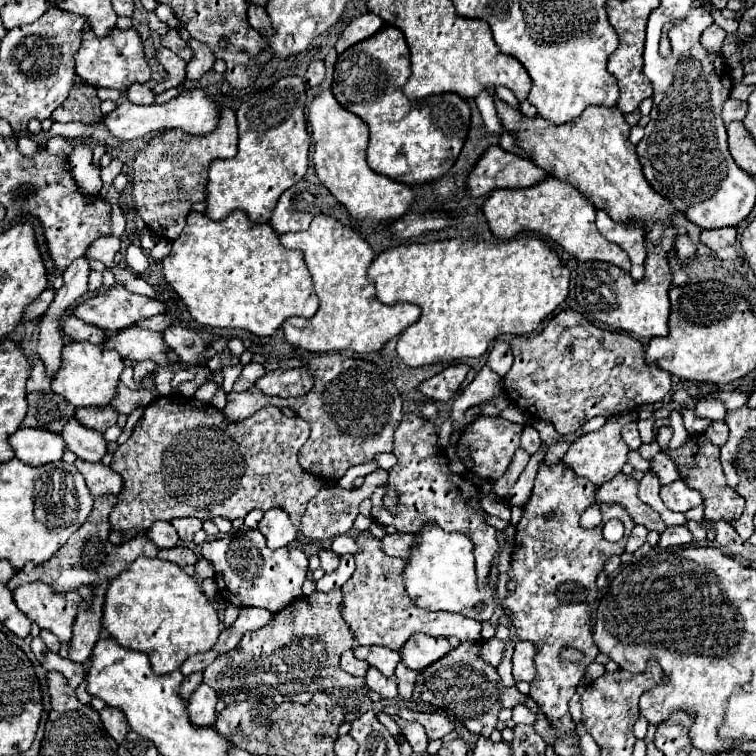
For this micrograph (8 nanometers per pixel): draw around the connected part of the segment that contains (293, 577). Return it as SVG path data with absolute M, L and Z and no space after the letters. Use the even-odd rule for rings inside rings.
M257 529L207 541L203 543L201 555L215 567L215 583L219 587L219 595L237 607L261 607L277 613L303 595L301 587L307 577L305 553L291 545L269 551L265 545L265 537Z

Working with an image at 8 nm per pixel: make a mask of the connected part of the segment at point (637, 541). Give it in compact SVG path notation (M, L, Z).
M635 525L631 537L627 539L627 553L635 553L647 541L647 529L643 525Z

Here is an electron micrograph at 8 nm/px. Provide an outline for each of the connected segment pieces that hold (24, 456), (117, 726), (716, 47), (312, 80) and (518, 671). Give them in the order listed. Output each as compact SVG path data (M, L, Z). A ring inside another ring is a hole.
M19 429L9 437L9 443L15 457L33 467L61 461L65 453L63 437L45 429Z
M105 707L103 711L101 711L101 721L103 721L103 727L107 729L107 733L117 741L117 743L121 743L123 739L125 739L125 735L127 735L127 719L125 719L125 715L121 713L121 711L117 711L117 709L113 709L113 707Z
M711 25L709 29L703 31L703 35L701 35L701 43L703 43L703 47L705 47L707 51L717 51L717 53L719 53L725 35L727 35L727 33L725 33L719 25Z
M313 61L309 65L309 69L307 69L307 83L309 83L309 87L317 87L323 81L323 77L325 77L323 61Z
M517 641L513 651L513 677L515 681L533 681L535 679L535 647L529 641Z

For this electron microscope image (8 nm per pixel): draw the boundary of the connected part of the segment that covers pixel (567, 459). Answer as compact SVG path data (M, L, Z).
M629 413L629 415L615 415L609 419L607 425L603 425L599 431L595 433L587 433L579 439L575 439L569 447L569 451L565 453L563 457L563 463L569 465L579 477L585 477L589 479L591 483L595 483L597 487L611 481L621 469L623 465L627 463L627 453L629 453L629 447L627 443L621 439L621 427L627 423L627 421L635 421L637 415L635 413Z

